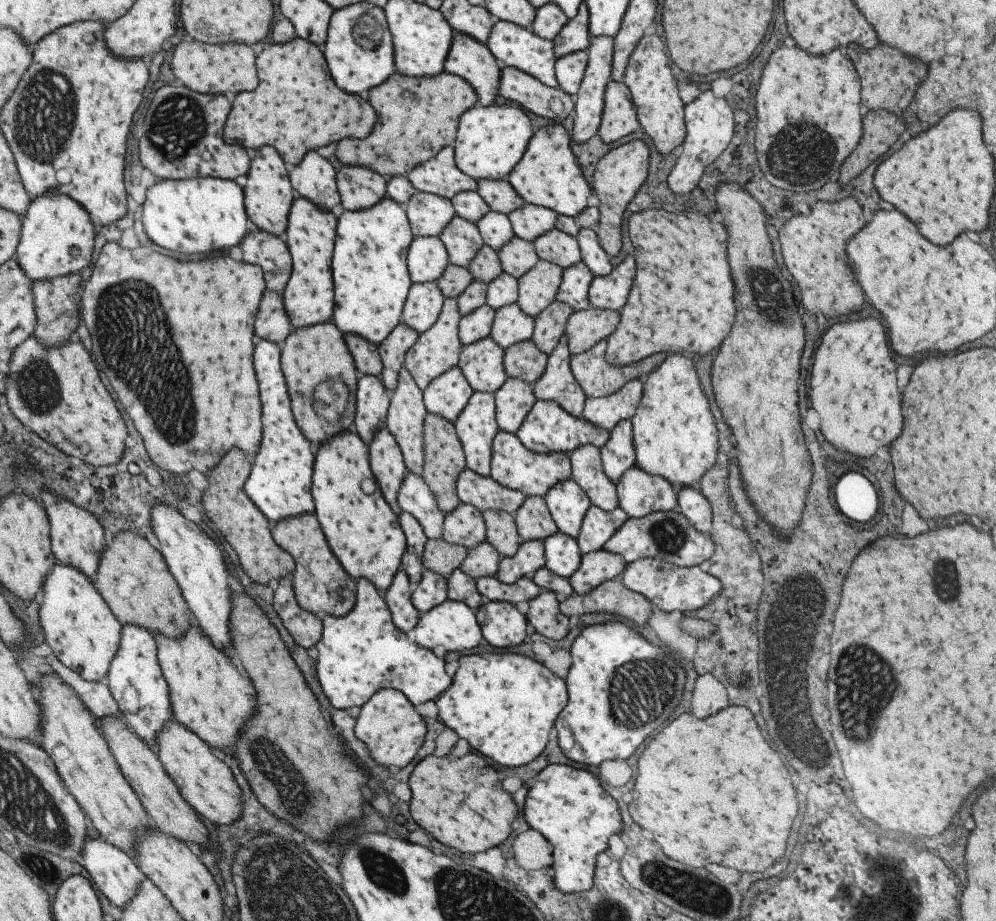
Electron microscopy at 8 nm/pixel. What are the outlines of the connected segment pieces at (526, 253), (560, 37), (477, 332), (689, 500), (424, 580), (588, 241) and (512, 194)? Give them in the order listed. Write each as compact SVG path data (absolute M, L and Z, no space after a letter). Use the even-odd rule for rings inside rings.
M516 235L504 243L504 246L497 253L503 270L518 280L540 259L533 242Z
M582 1L576 16L571 18L554 37L555 55L558 58L578 51L586 52L590 41L589 10L585 1Z
M484 303L474 312L461 317L459 337L464 347L491 334L495 312L488 303Z
M682 487L676 491L679 511L688 518L696 530L709 533L712 529L713 512L710 501L693 487Z
M425 569L419 585L411 594L413 605L420 613L425 613L447 599L447 588L447 578Z
M590 227L581 228L577 234L577 241L581 250L582 261L592 271L594 276L607 275L612 272L611 257L602 248L597 234Z
M478 179L477 191L492 211L507 215L526 203L507 179Z

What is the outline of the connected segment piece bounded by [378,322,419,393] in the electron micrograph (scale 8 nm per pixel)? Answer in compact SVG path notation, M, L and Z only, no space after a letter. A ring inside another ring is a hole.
M401 322L378 345L383 362L380 377L389 393L396 388L399 370L403 367L406 353L416 344L418 337L417 330Z

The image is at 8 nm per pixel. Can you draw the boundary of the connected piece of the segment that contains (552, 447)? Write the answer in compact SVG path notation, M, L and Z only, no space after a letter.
M553 400L538 401L526 415L524 422L516 432L520 442L535 453L555 453L563 452L570 454L579 446L585 444L594 445L600 448L609 439L609 430L600 428L588 422L583 416L575 417L566 412L557 402Z

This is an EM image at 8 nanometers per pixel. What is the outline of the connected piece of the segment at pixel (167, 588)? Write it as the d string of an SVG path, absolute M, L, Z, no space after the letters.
M133 531L118 532L114 536L112 545L107 546L100 559L99 569L96 571L92 582L107 602L116 620L122 625L136 625L153 634L163 634L169 639L181 639L189 627L195 624L191 610L182 596L181 588L169 571L160 550L155 549L146 538Z

